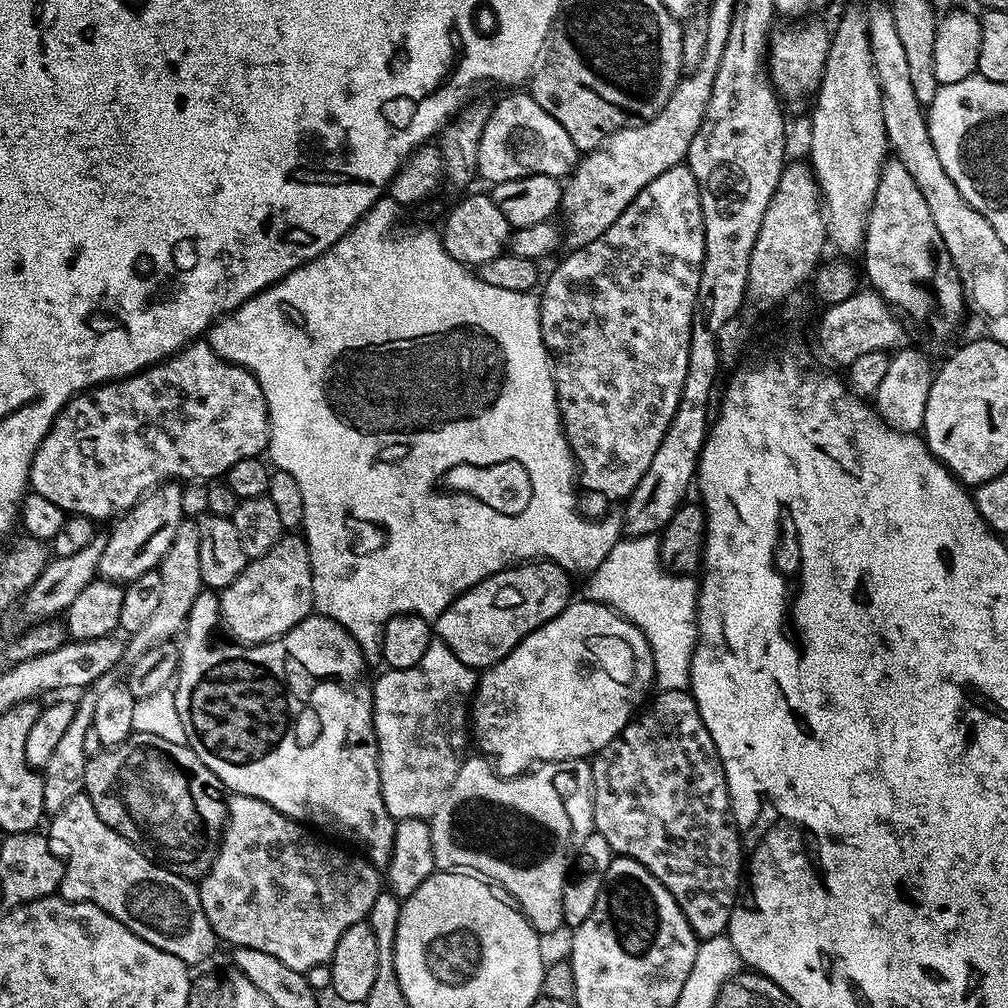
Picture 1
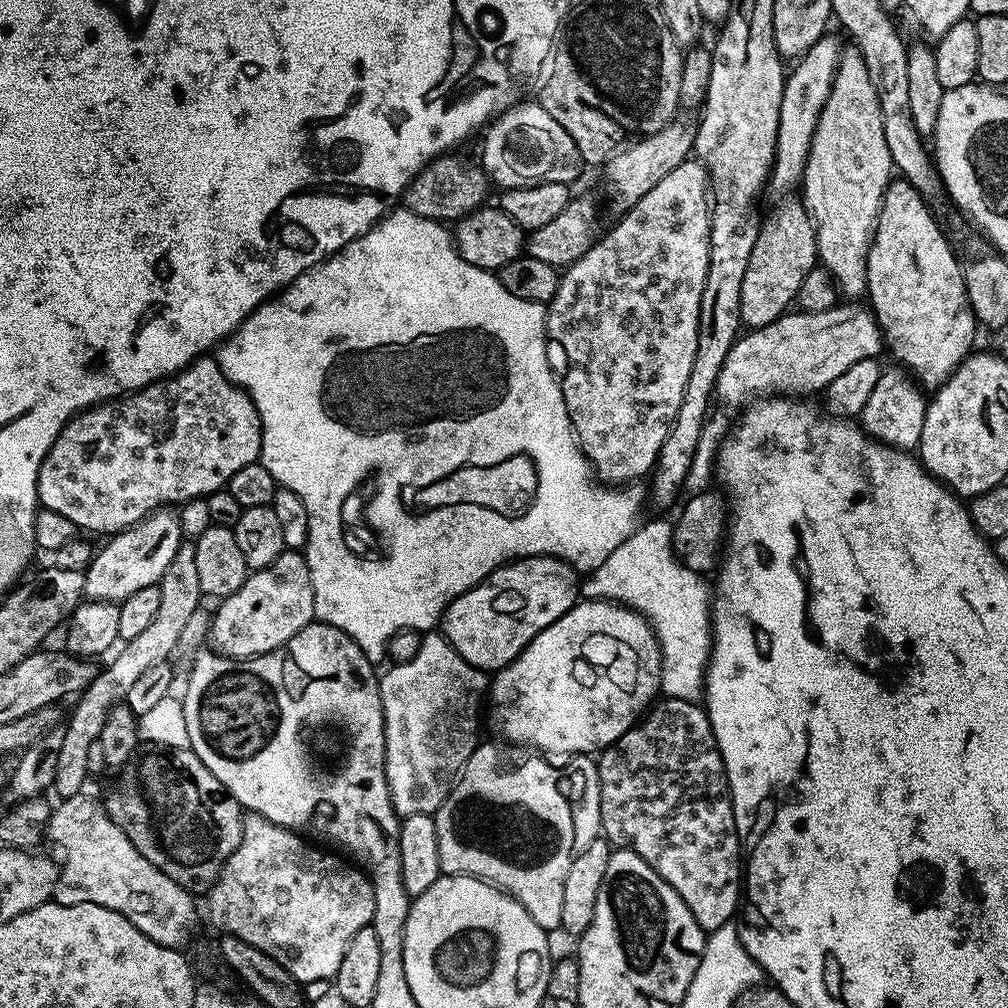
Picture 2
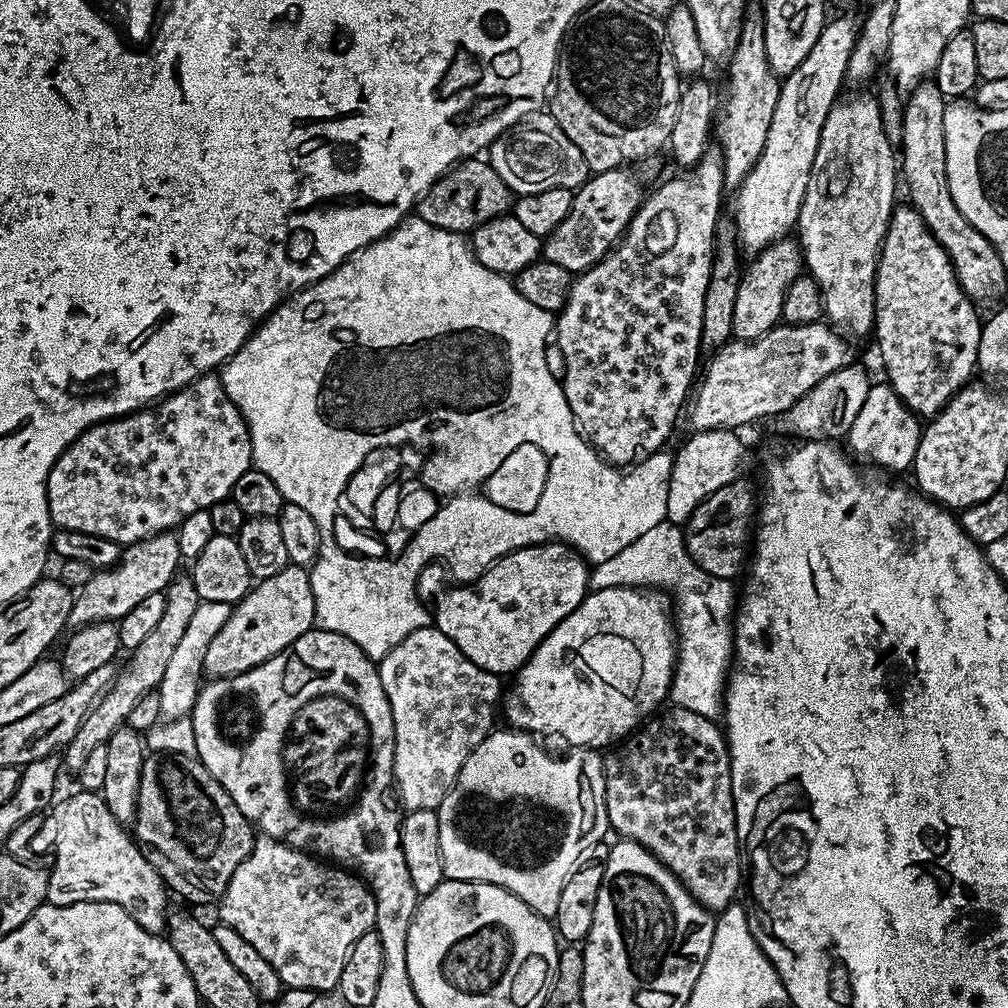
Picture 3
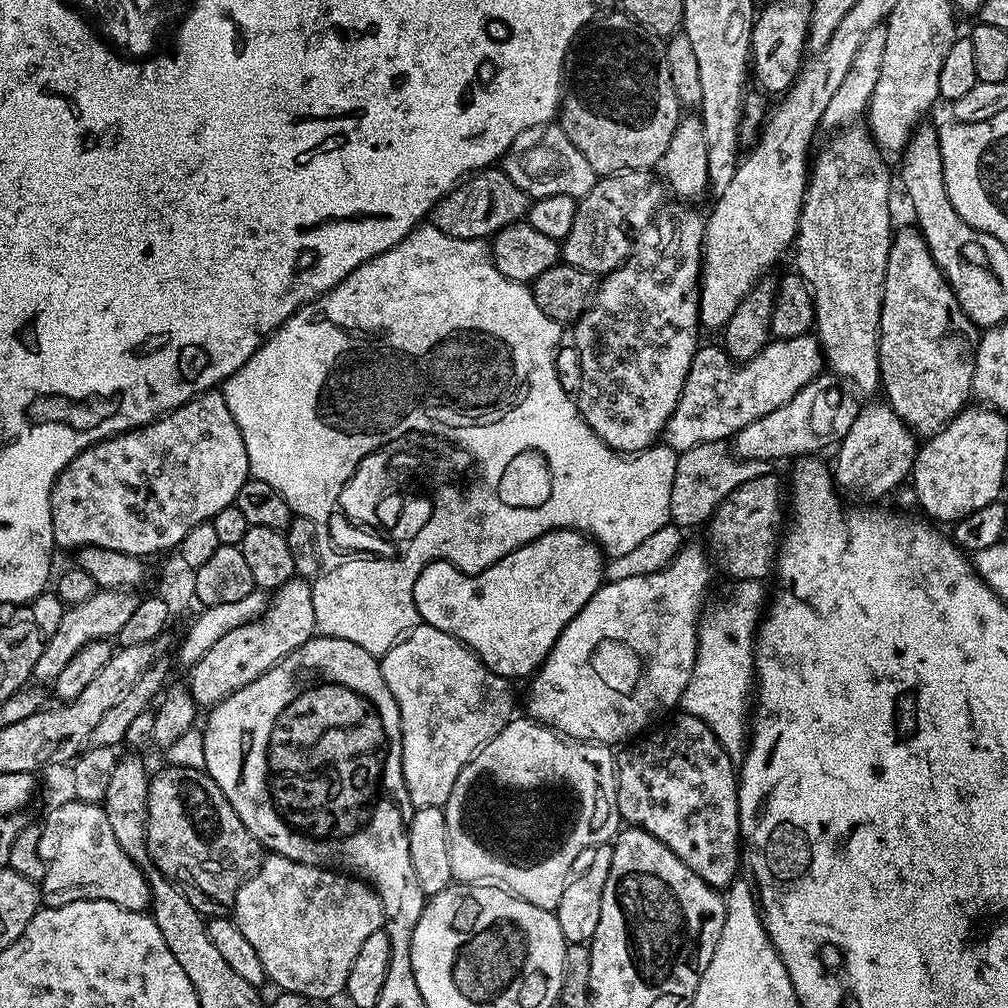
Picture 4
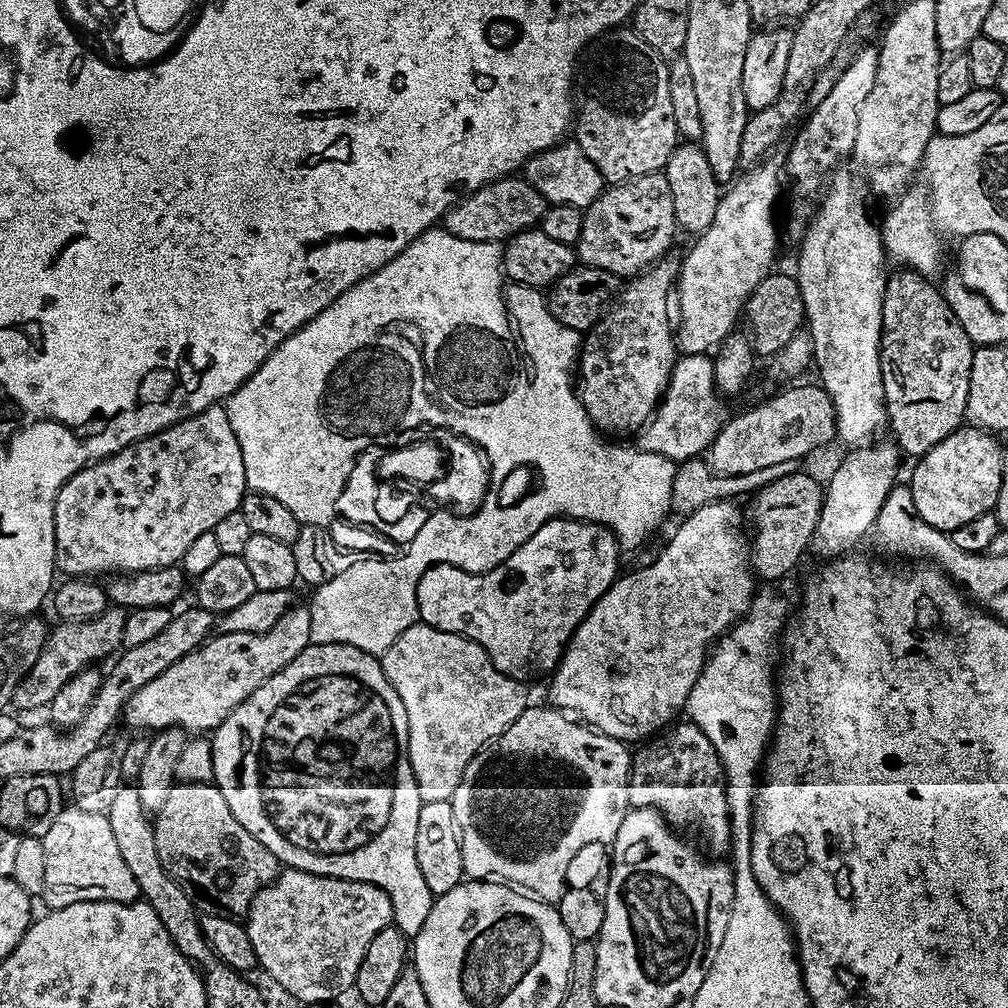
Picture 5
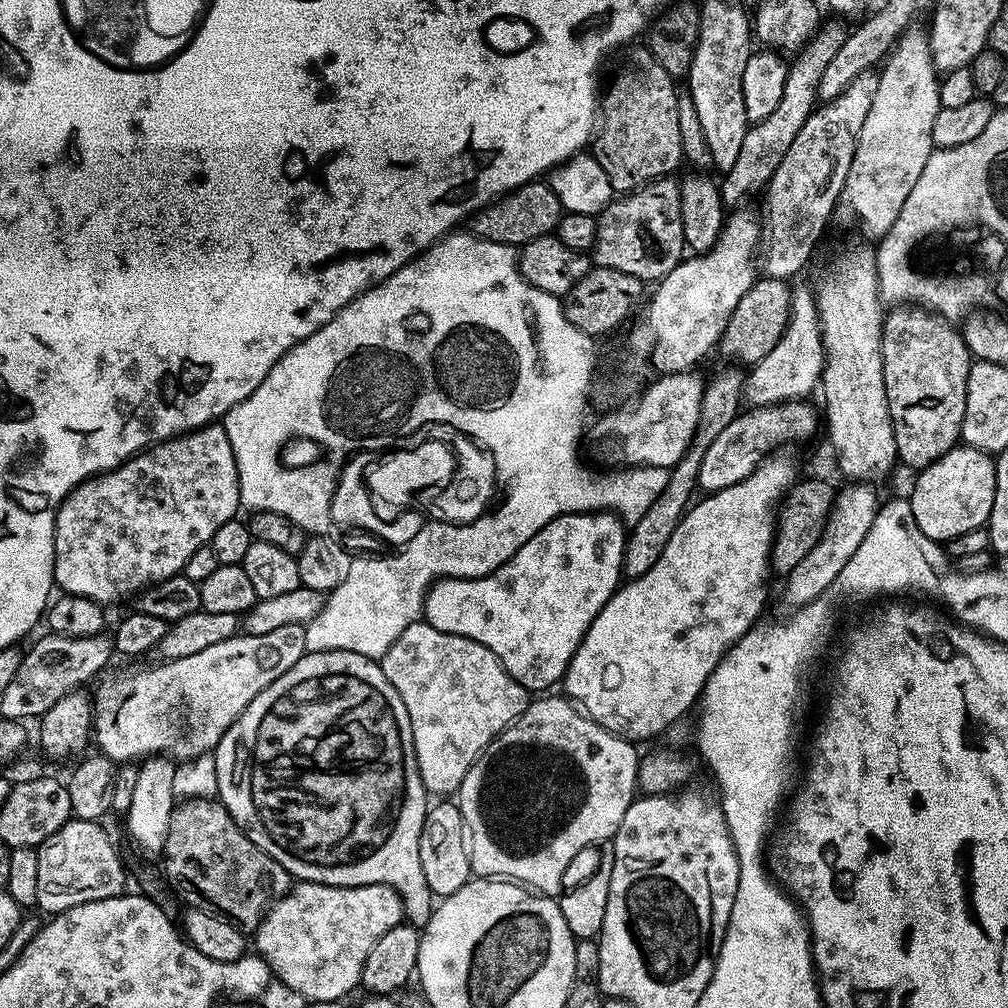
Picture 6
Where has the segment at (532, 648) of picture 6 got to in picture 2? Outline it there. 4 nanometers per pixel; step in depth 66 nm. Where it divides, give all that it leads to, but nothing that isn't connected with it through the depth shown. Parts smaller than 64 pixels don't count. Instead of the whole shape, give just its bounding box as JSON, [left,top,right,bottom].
[442,556,578,674]

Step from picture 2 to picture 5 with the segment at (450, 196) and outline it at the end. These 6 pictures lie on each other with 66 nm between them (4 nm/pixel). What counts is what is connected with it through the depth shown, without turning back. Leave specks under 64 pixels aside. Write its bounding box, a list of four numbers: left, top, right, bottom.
[443,178,546,242]

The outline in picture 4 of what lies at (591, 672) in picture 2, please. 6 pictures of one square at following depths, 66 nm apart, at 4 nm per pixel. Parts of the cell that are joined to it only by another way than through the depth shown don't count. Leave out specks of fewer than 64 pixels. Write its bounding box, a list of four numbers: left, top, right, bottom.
[527,542,714,746]

